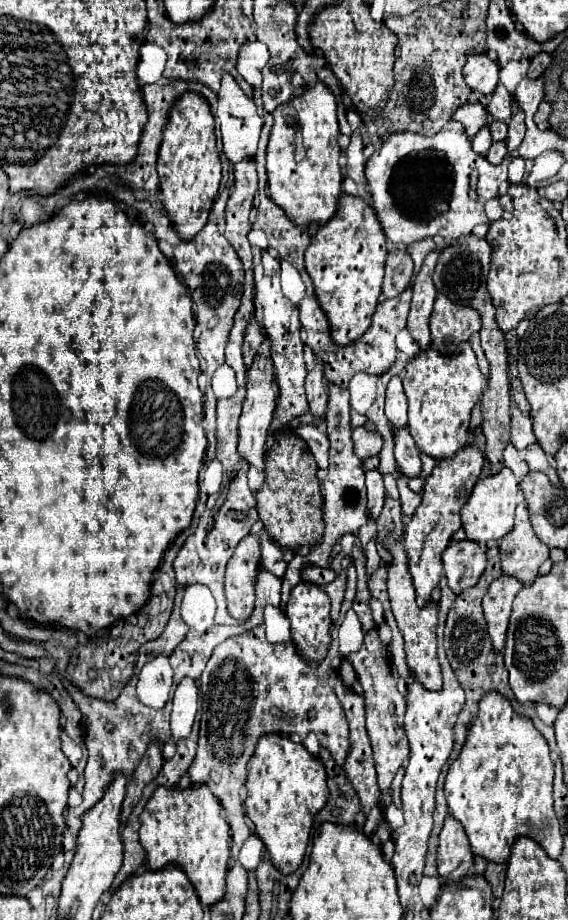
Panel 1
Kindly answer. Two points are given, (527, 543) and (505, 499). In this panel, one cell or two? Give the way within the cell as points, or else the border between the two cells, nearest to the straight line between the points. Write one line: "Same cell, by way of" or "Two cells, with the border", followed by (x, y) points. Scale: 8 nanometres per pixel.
Two cells, with the border (497, 543), (501, 538), (503, 538), (503, 536), (505, 536), (505, 534), (508, 534), (512, 530), (512, 527), (514, 526), (516, 507), (522, 499)

